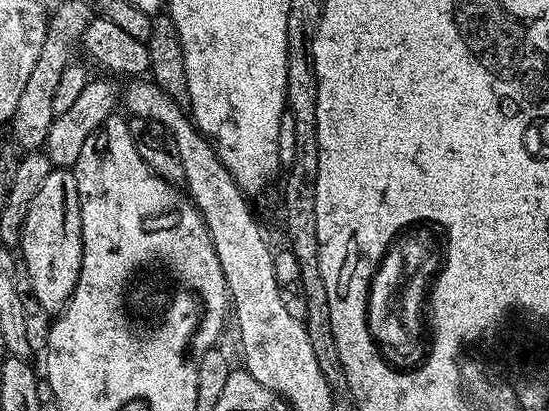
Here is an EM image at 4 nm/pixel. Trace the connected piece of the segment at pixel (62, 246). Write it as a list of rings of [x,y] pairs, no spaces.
[[[69,169],[47,173],[39,193],[31,201],[19,244],[19,259],[27,276],[27,287],[35,293],[39,305],[50,313],[60,313],[69,304],[83,261],[81,206],[77,177]]]

